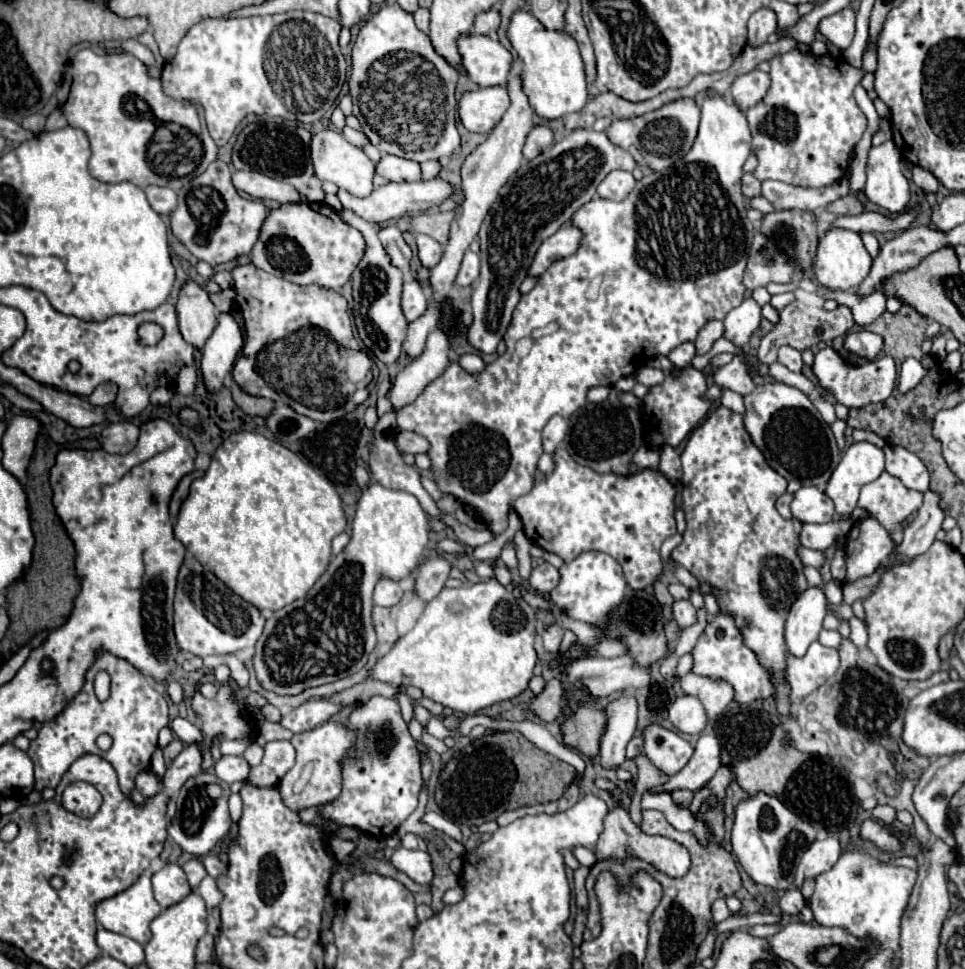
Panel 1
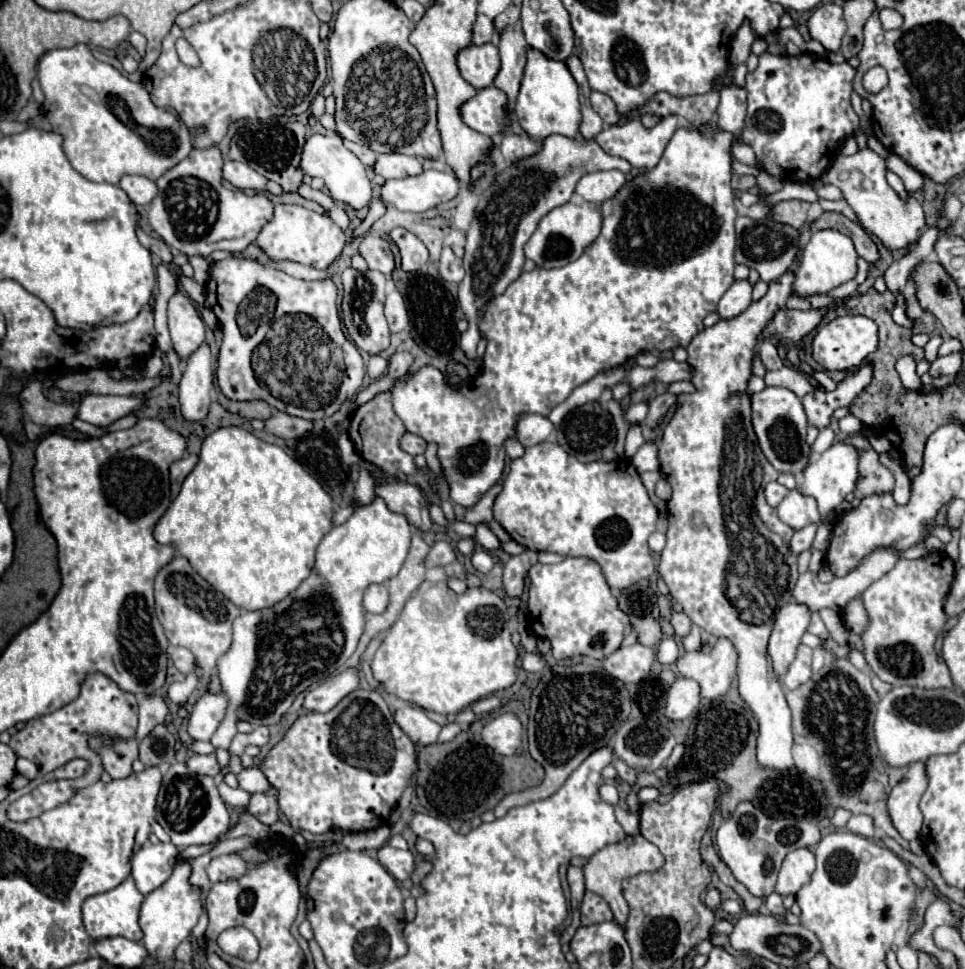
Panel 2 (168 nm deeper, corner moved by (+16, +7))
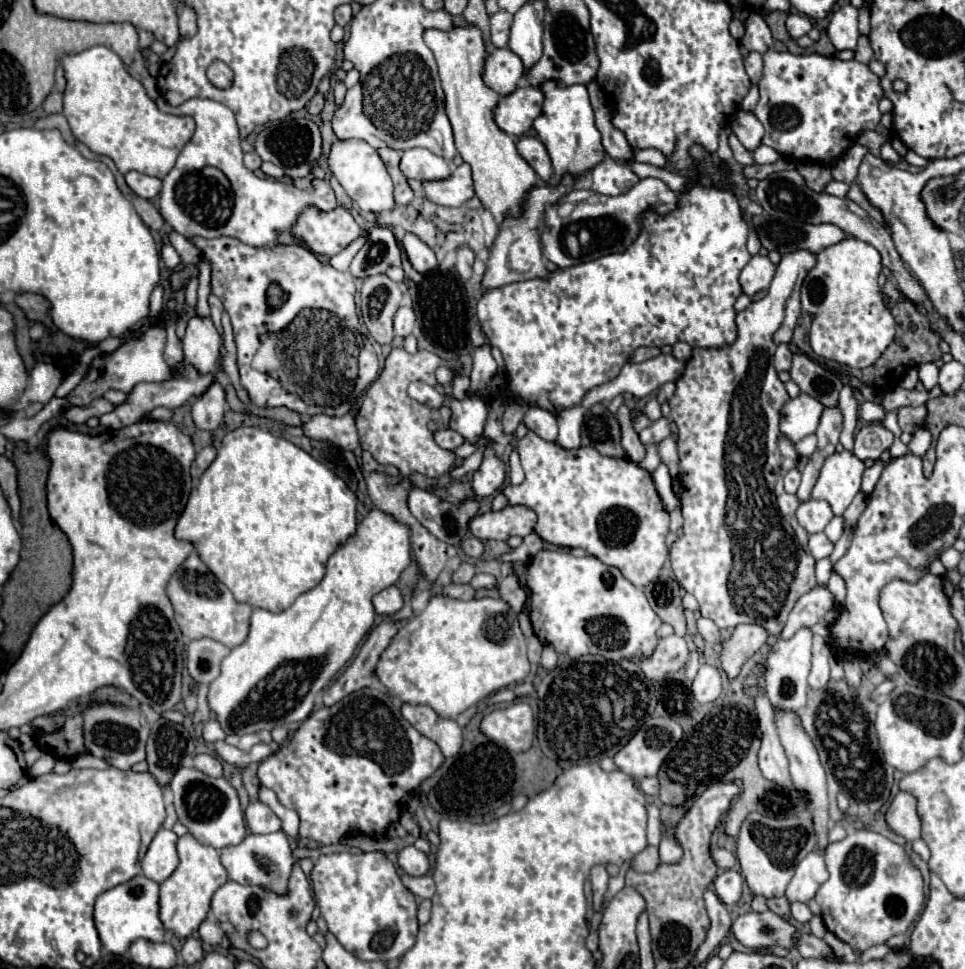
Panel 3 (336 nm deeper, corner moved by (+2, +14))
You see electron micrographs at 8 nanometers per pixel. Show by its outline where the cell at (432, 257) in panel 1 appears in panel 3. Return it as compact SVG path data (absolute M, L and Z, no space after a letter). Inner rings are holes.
M406 234L402 240L402 248L410 260L410 264L414 266L414 270L418 272L430 272L436 266L436 256L432 252L430 246L426 246L418 236L414 234Z

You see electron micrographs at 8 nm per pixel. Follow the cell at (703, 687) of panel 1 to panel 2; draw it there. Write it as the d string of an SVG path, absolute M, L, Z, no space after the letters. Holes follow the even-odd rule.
M718 639L710 649L682 653L676 661L676 673L698 681L700 697L718 699L736 675L736 651L728 639Z

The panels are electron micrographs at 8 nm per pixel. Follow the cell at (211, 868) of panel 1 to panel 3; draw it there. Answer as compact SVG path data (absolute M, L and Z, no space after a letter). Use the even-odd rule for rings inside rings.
M282 830L264 834L264 836L254 836L248 834L242 844L238 846L228 846L222 850L222 866L228 872L228 878L238 882L238 884L248 884L248 886L260 886L266 888L278 896L288 894L288 878L294 866L294 856L288 844L288 838Z

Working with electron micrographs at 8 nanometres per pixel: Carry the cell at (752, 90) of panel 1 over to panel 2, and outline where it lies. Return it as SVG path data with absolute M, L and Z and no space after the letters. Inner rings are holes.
M732 83L720 89L720 105L716 109L716 123L724 131L732 131L736 137L744 127L746 115L746 89Z

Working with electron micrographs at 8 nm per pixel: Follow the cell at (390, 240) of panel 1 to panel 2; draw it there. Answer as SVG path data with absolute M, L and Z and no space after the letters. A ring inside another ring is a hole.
M368 233L362 239L358 251L368 261L370 269L378 269L386 277L390 277L390 273L394 269L394 257L392 257L392 251L390 251L390 243L386 239L382 239L380 235Z

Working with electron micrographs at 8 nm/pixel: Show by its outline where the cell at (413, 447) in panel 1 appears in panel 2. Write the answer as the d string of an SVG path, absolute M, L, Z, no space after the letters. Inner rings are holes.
M404 433L402 439L400 439L400 447L402 447L406 453L410 453L410 455L420 455L420 453L424 453L424 449L426 449L426 441L420 439L420 437L414 435L414 433Z

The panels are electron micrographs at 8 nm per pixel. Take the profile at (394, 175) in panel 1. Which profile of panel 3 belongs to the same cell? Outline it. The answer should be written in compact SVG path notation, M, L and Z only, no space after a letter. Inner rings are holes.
M412 148L402 154L400 170L414 180L430 182L430 180L446 180L452 174L450 164L442 158L432 154L426 148Z

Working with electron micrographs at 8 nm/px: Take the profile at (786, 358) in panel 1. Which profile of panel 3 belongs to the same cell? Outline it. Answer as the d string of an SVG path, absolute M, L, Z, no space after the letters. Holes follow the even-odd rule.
M780 344L778 350L776 350L776 356L774 356L774 366L778 372L788 372L790 366L792 366L792 352L788 350L786 344Z

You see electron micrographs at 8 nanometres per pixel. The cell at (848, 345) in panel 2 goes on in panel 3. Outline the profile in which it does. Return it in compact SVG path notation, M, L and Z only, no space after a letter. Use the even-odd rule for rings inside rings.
M858 238L842 240L818 254L818 264L808 272L802 284L802 308L808 314L812 314L810 346L818 356L850 368L868 368L890 346L896 334L896 322L890 310L882 302L882 294L878 286L880 272L882 272L882 260L878 256L878 250Z

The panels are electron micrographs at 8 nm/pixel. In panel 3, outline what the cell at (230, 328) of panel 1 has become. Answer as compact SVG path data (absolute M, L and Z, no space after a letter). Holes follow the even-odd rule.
M214 382L200 398L192 400L192 420L198 430L216 430L222 424L226 396L218 382Z

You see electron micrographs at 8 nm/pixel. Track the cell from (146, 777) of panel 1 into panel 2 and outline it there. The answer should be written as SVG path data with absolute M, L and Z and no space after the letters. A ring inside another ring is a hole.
M92 737L90 747L102 755L104 769L106 769L106 773L112 775L112 779L126 779L132 773L132 761L138 757L138 741L136 739L120 741L120 739L96 739L96 737Z

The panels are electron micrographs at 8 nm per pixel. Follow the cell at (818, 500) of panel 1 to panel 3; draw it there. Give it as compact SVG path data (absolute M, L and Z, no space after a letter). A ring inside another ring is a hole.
M808 500L806 504L800 504L796 516L798 516L800 526L808 534L824 532L828 522L834 518L834 514L830 512L830 506L824 500Z

